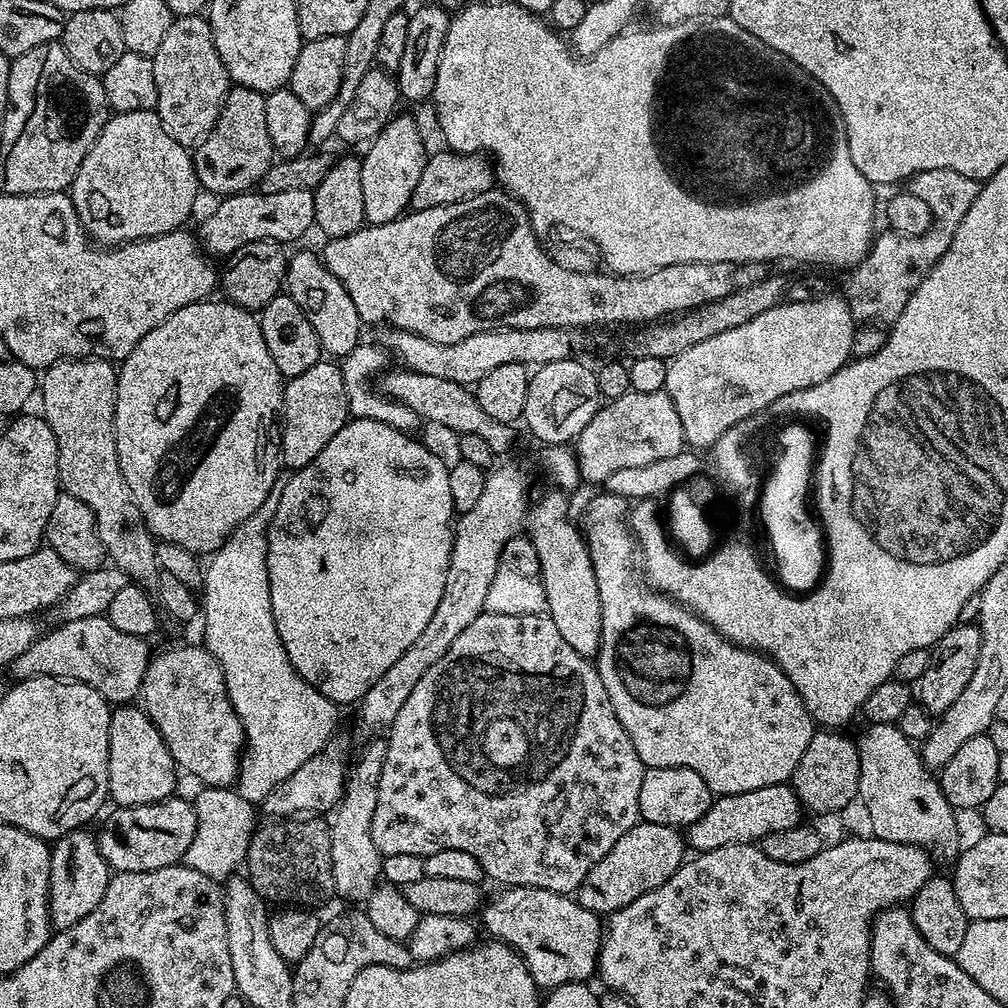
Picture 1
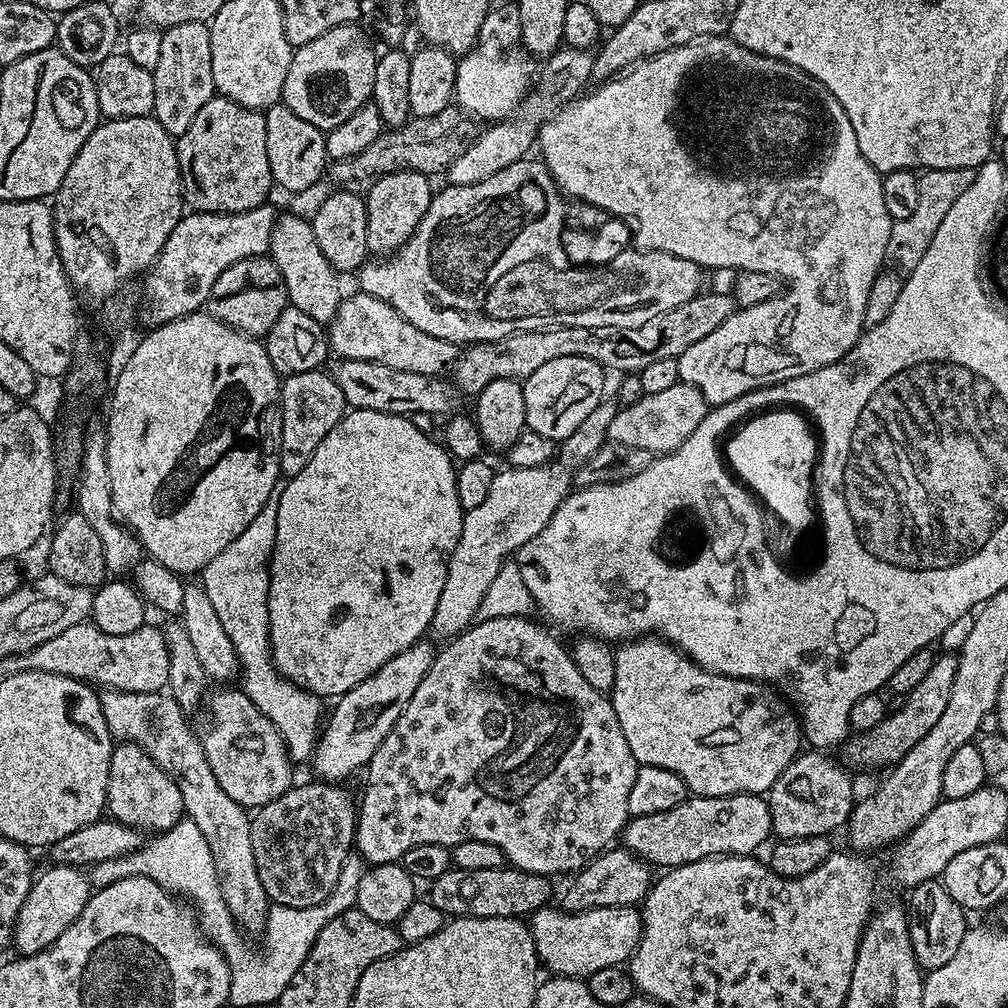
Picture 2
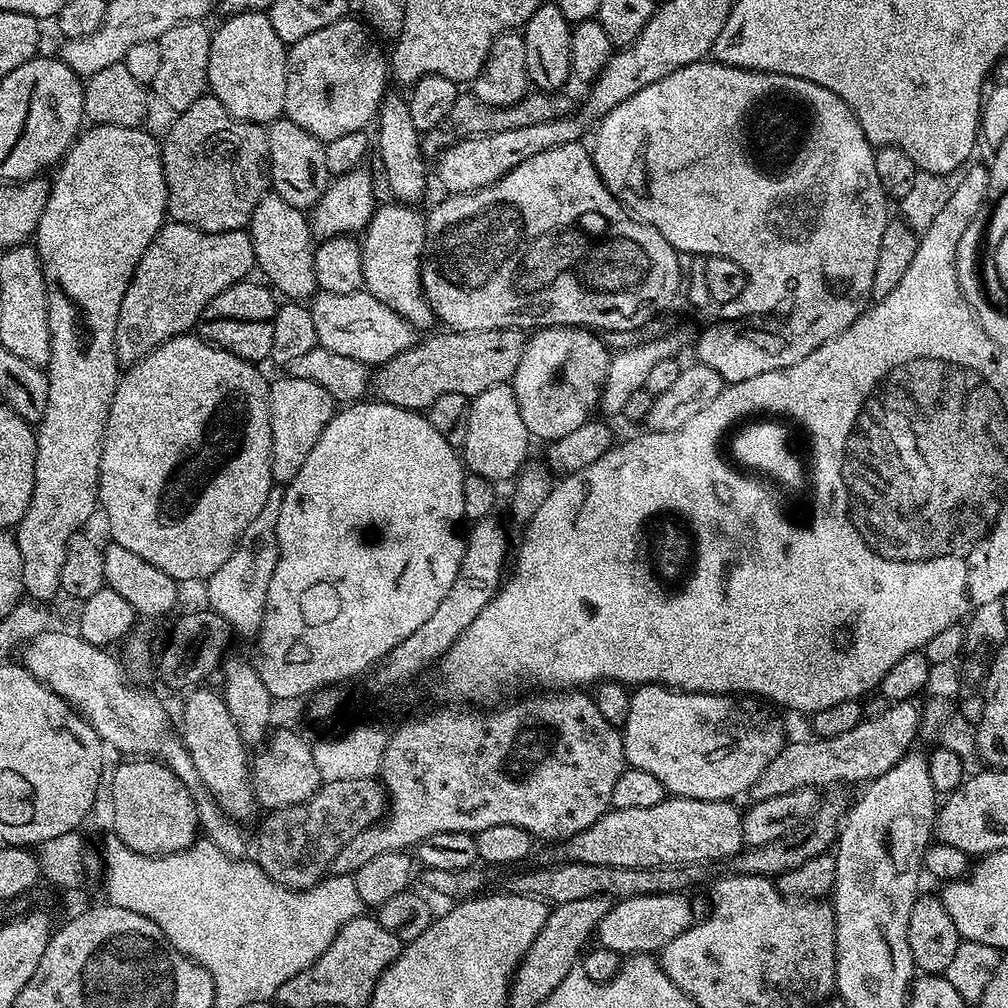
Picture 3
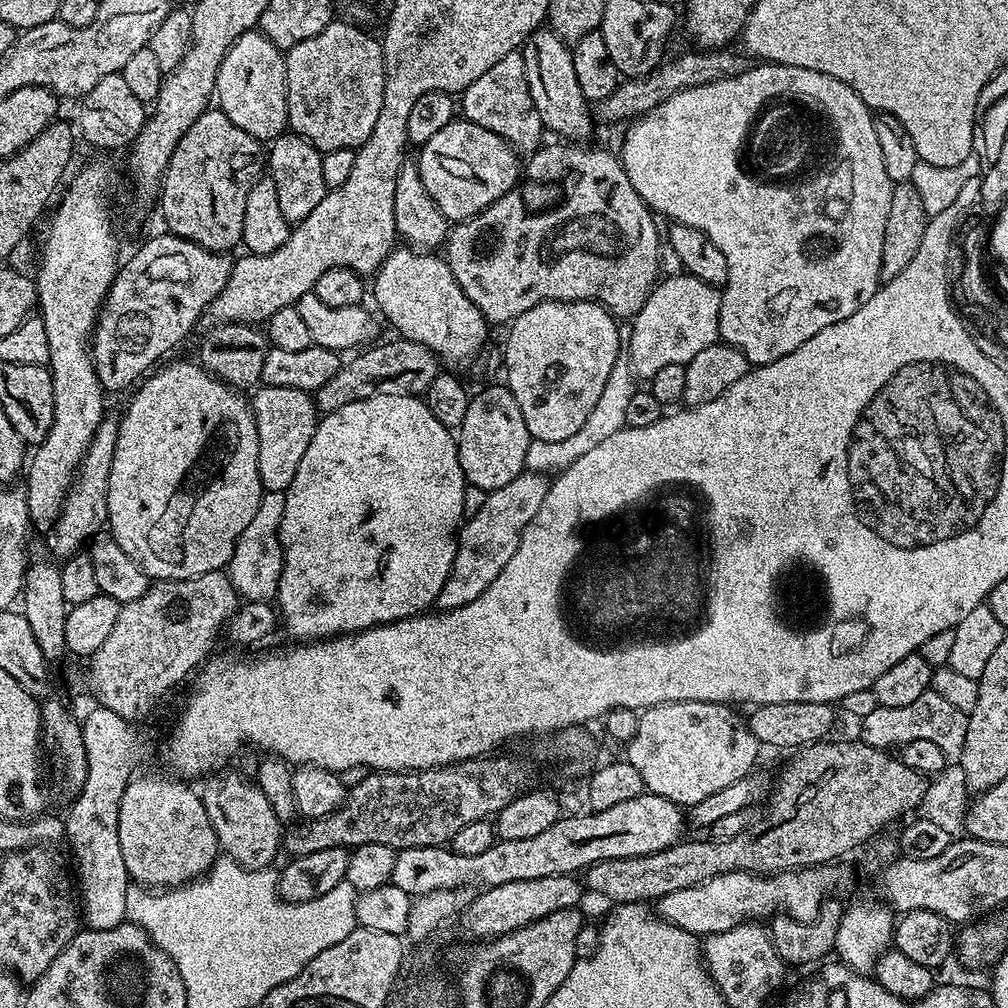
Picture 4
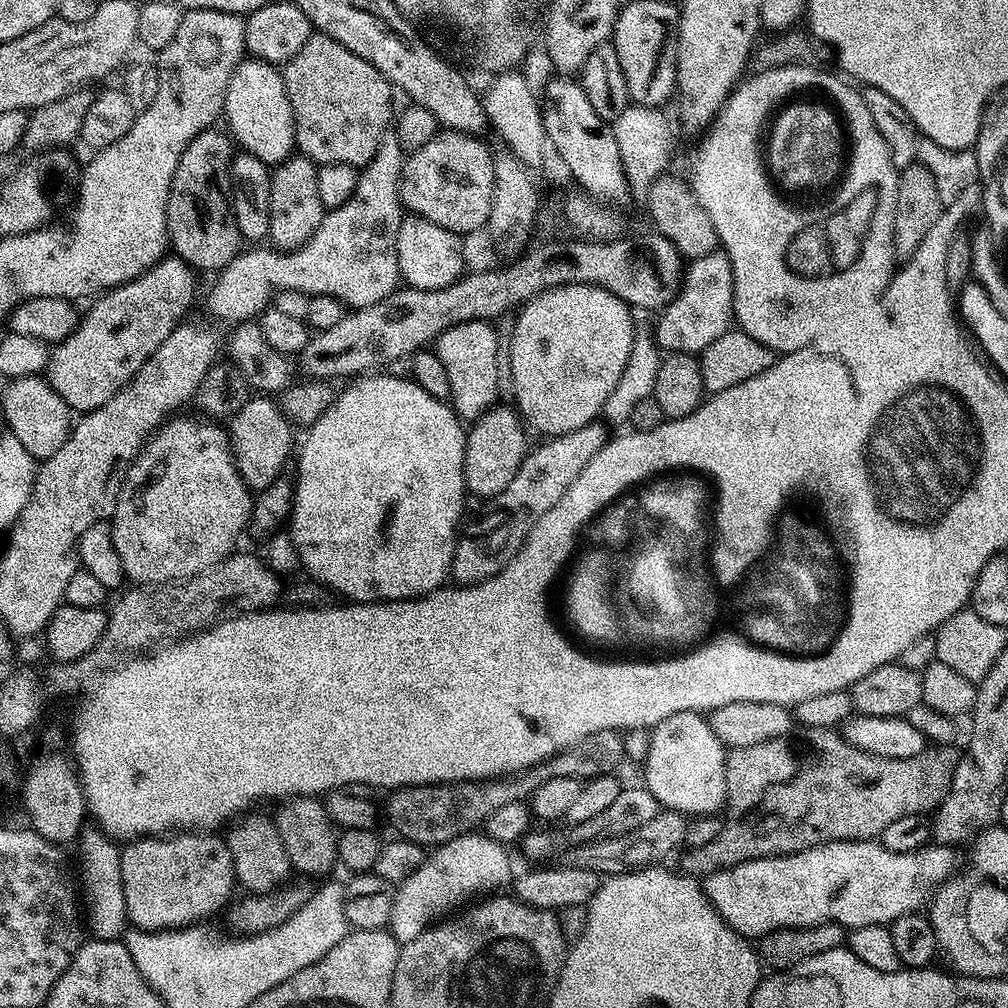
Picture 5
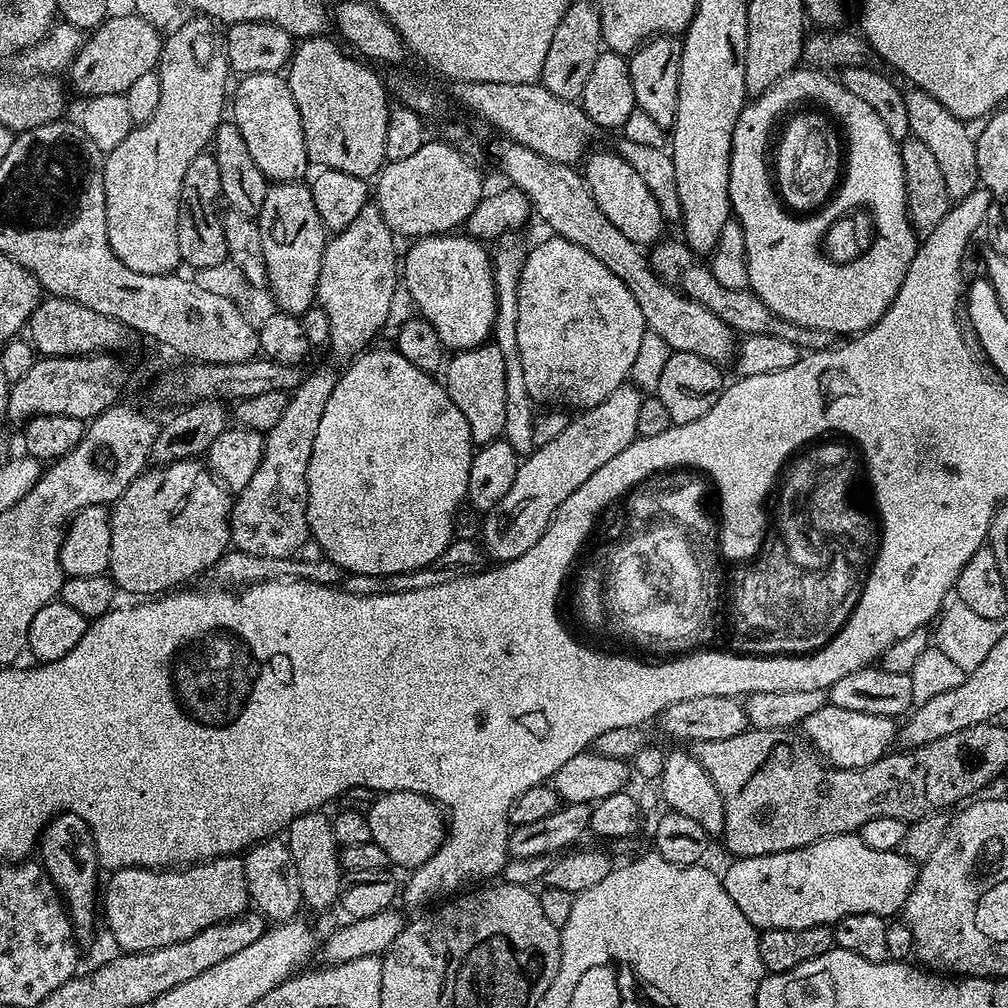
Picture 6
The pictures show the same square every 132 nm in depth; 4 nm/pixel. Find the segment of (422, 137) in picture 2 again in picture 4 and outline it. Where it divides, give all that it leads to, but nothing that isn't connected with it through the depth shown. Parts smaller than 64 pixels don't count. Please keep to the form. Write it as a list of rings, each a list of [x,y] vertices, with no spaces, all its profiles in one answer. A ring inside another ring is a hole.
[[[691,50],[681,56],[665,59],[650,74],[635,78],[621,79],[614,94],[595,101],[594,120],[597,125],[616,124],[619,120],[629,121],[649,112],[666,98],[674,98],[682,90],[690,90],[694,86],[706,86],[706,82],[722,82],[722,78],[734,78],[738,74],[748,72],[754,66],[747,55],[731,56],[728,50]]]

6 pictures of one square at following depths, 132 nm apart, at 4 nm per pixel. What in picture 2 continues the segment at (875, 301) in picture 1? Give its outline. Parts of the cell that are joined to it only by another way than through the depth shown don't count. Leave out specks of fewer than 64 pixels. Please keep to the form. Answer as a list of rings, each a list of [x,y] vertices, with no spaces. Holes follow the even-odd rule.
[[[930,168],[921,171],[918,176],[918,206],[910,218],[902,218],[895,221],[890,230],[888,239],[887,259],[896,263],[893,264],[900,270],[911,270],[922,262],[922,254],[926,254],[926,246],[930,246],[930,238],[938,231],[942,223],[942,217],[948,213],[950,206],[960,197],[962,190],[970,186],[976,177],[975,168],[955,168],[954,170],[938,170]]]

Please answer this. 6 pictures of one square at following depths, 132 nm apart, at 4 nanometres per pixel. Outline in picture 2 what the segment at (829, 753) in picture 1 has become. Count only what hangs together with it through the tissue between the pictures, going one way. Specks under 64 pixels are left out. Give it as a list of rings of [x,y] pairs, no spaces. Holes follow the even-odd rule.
[[[804,750],[790,766],[786,766],[786,770],[782,770],[782,774],[778,774],[774,786],[766,793],[773,837],[781,840],[831,837],[832,832],[839,828],[841,831],[847,825],[854,807],[853,773],[837,757],[836,760],[824,750]]]

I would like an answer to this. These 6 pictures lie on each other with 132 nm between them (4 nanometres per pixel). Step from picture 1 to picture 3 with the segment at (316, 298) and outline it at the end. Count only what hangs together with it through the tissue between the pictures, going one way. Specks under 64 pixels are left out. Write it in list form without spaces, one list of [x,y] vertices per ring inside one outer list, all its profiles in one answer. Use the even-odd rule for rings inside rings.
[[[267,191],[254,206],[247,233],[254,242],[256,268],[264,271],[267,283],[288,302],[308,302],[316,295],[314,278],[314,237],[309,217],[301,209],[290,206],[277,192]]]

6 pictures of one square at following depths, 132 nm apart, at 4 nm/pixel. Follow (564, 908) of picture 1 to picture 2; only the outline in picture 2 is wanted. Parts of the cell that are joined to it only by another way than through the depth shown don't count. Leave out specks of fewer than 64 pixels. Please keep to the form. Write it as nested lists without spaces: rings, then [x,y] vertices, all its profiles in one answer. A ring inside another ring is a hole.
[[[549,906],[532,913],[530,927],[539,963],[543,967],[545,964],[551,975],[587,978],[594,974],[594,970],[631,961],[644,922],[635,907],[565,912],[559,907]]]

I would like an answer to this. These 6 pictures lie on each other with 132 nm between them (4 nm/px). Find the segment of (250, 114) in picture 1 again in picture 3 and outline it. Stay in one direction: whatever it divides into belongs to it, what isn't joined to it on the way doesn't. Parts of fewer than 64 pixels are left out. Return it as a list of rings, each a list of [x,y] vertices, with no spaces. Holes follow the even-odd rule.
[[[211,94],[198,99],[182,113],[162,136],[160,157],[168,187],[168,216],[175,223],[194,226],[203,232],[229,232],[239,228],[247,229],[254,214],[254,206],[269,191],[268,134],[265,125],[251,124],[234,118]]]

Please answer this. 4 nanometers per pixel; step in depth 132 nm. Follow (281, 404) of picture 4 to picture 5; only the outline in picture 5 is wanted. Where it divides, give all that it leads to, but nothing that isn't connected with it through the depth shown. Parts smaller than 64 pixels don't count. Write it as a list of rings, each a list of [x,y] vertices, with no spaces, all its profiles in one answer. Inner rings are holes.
[[[264,394],[253,395],[238,410],[238,414],[230,417],[230,439],[232,441],[232,456],[236,460],[236,469],[240,477],[253,493],[264,492],[275,482],[281,479],[284,467],[288,464],[288,455],[293,455],[292,431],[294,425],[291,420],[284,417],[284,411],[280,409],[275,399]]]

